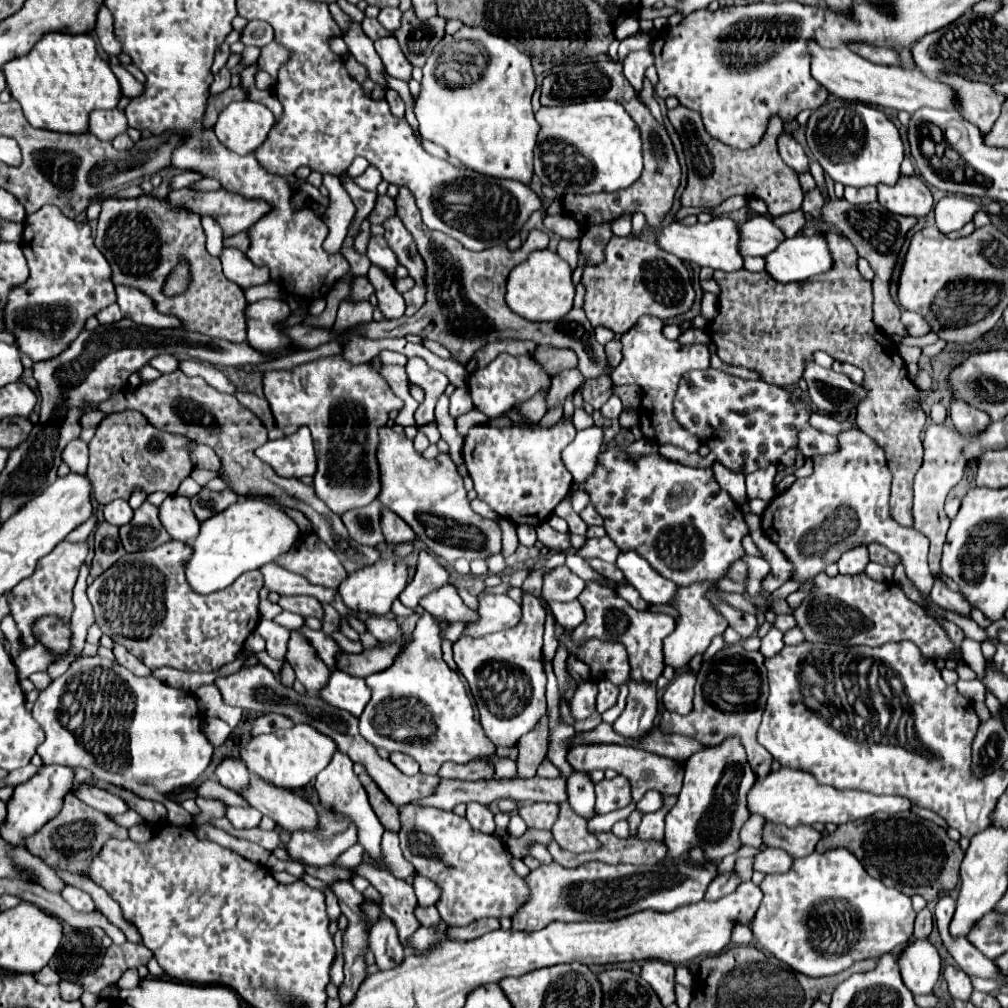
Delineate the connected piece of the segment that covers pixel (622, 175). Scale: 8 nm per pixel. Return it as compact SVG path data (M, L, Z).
M593 98L582 104L570 104L564 108L540 108L536 114L540 132L534 148L534 174L544 186L552 188L558 196L568 192L594 194L616 192L634 184L642 174L642 140L636 122L622 108L622 104L604 98Z

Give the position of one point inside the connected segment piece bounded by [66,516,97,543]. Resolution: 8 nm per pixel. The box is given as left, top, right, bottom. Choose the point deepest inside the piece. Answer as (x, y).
(80, 534)

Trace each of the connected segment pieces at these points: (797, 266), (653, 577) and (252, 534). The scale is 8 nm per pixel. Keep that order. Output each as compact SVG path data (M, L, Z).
M802 234L784 240L776 250L772 250L766 260L766 272L782 284L802 282L810 276L822 274L832 268L832 256L826 246L826 236L806 238Z
M622 552L616 566L624 572L626 580L640 592L640 596L652 606L670 606L676 598L676 584L658 576L654 568L646 564L636 552Z
M242 498L226 512L214 514L210 520L202 522L200 534L194 542L194 556L186 564L188 584L200 592L210 594L228 588L240 574L248 570L258 570L278 556L292 550L300 530L296 522L278 506L264 500Z

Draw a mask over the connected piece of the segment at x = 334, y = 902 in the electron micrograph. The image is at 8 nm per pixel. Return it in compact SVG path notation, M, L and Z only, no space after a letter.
M324 886L322 892L324 892L324 896L326 896L326 910L328 910L330 920L338 920L338 916L342 914L342 912L340 912L340 906L338 906L338 898L334 896L334 892L332 892L330 886Z

